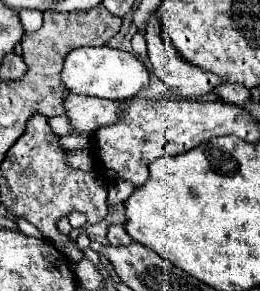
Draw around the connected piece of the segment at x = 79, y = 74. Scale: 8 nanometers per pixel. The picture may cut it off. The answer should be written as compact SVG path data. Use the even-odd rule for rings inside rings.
M100 46L100 48L72 50L66 56L62 80L72 94L84 94L84 96L96 96L96 98L108 98L108 100L126 100L136 96L146 86L150 86L152 74L144 66L144 62L138 60L132 52Z

